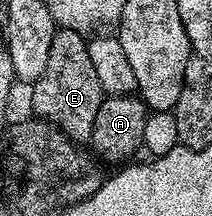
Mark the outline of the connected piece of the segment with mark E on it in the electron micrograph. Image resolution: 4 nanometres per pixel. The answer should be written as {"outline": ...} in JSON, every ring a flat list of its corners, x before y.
{"outline":[[61,27,55,28,54,34,52,35,52,51,48,51,48,67,44,67,44,75,40,80,33,82,32,89,34,94,31,95,30,101,34,104,34,109,39,118,43,121,49,121,50,124,56,126,60,132,64,135,68,135,74,141,79,143,86,143,90,141,92,135,92,127,96,123,96,111,100,111,100,103,103,99,102,88,100,87,100,79,96,79,96,67,92,63,92,59,88,56,88,47,86,46,87,38,83,34,78,33,75,29,64,29]]}

